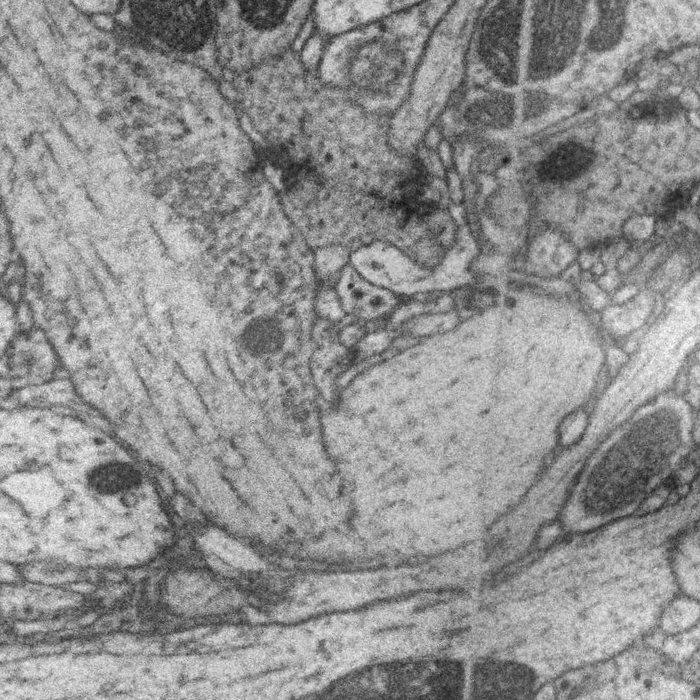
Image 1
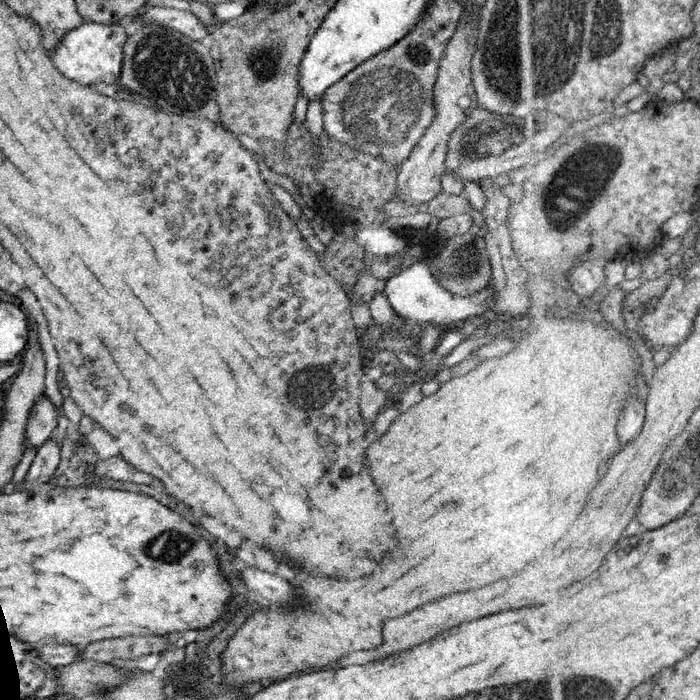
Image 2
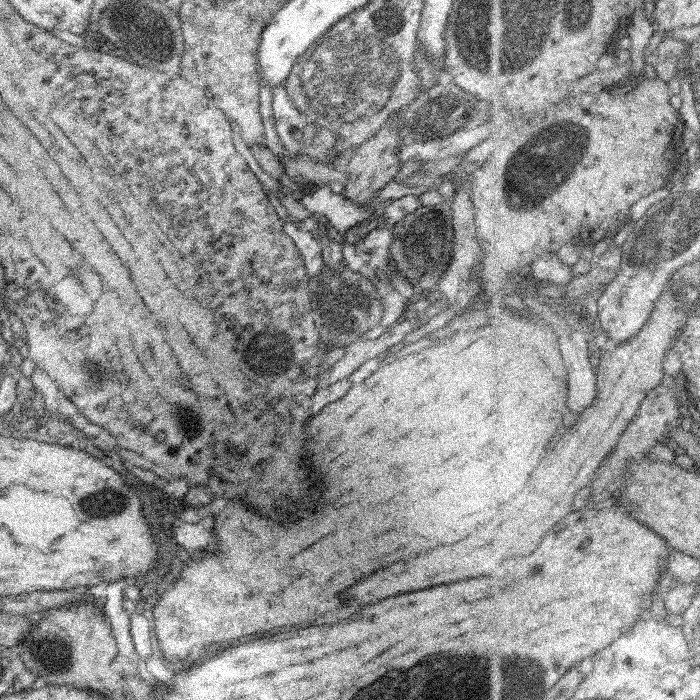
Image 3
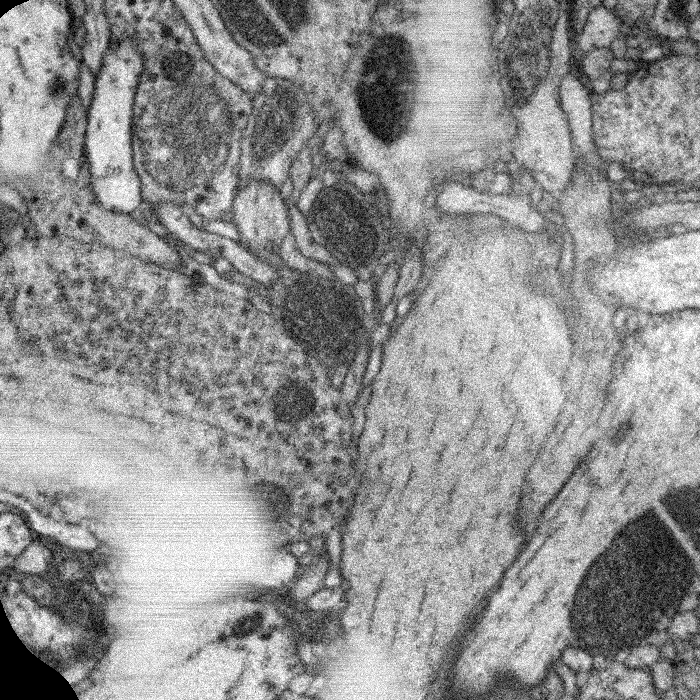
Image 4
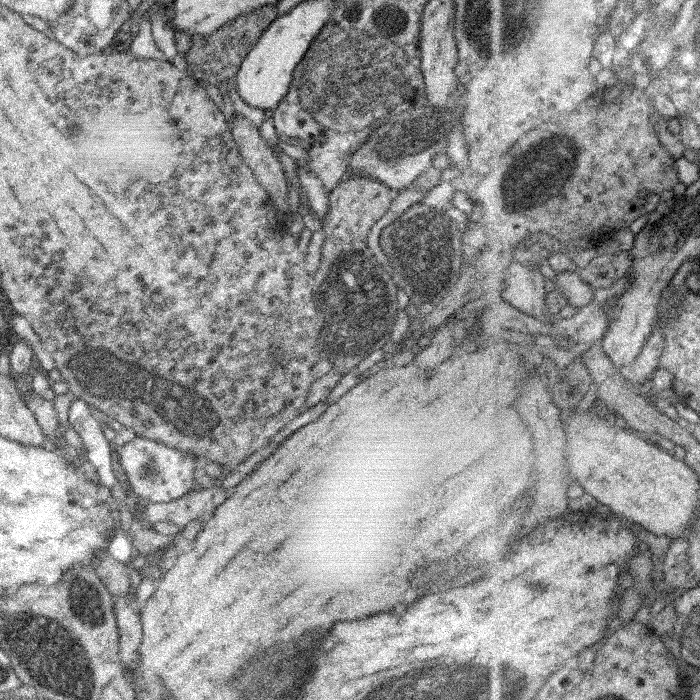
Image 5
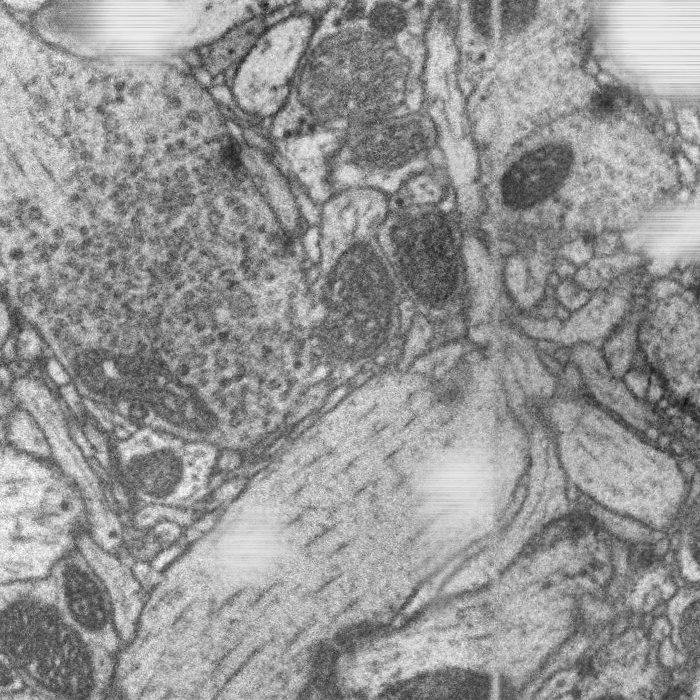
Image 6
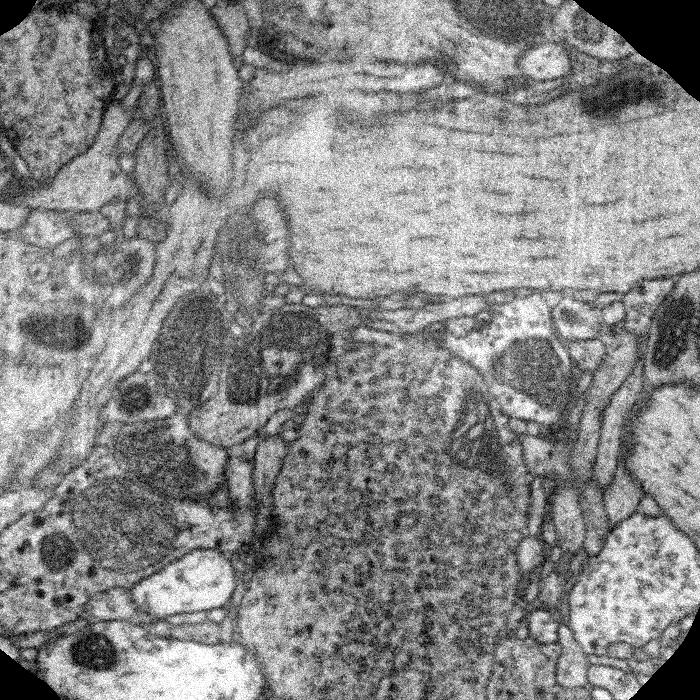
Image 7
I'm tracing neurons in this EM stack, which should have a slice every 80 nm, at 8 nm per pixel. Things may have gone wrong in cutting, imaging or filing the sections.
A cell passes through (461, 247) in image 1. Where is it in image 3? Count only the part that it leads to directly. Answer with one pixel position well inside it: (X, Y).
(371, 258)

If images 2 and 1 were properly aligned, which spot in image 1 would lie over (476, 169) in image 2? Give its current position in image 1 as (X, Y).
(460, 145)

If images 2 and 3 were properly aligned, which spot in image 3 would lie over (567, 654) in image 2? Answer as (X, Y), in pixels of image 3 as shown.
(507, 630)

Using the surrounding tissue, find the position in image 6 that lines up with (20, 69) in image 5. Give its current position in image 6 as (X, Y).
(20, 69)

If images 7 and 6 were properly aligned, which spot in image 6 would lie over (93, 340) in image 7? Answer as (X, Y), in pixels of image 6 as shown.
(502, 194)

